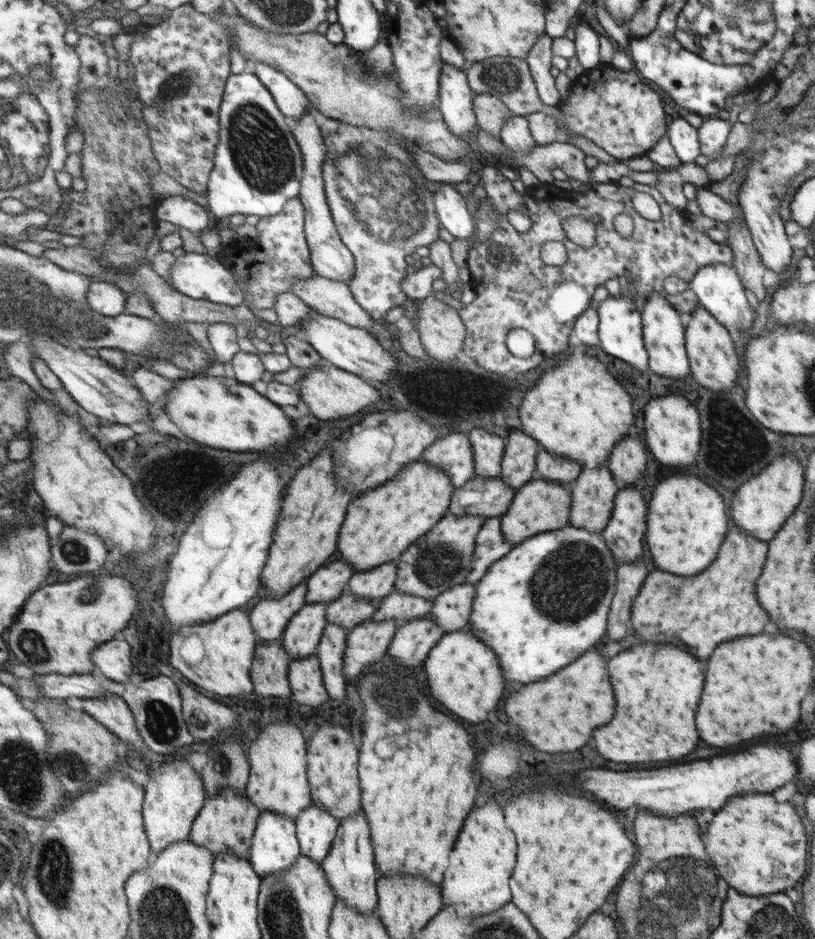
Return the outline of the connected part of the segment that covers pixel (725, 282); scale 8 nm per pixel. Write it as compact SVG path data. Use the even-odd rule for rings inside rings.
M722 263L707 264L698 270L689 285L698 296L698 304L706 307L720 322L724 322L724 326L734 330L735 333L740 330L748 332L748 329L752 328L754 310L746 299L743 282L735 267Z

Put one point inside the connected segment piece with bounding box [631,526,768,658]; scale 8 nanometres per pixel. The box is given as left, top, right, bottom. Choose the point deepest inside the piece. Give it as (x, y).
(701, 611)

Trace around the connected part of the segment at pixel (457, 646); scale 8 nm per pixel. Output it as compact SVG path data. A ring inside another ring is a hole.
M467 628L458 632L443 633L437 645L425 660L426 676L432 682L432 694L440 698L456 716L468 722L482 722L494 710L504 694L504 672L498 664L496 652Z

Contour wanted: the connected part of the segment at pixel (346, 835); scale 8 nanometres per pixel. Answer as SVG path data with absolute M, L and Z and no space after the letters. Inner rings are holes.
M360 809L357 815L345 818L340 827L335 845L323 862L328 871L329 881L333 884L337 897L356 907L361 913L372 912L376 908L376 864L370 840L370 828L366 822L365 812Z

